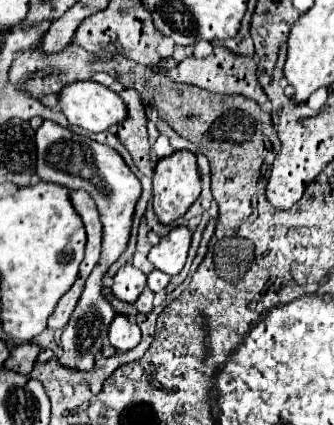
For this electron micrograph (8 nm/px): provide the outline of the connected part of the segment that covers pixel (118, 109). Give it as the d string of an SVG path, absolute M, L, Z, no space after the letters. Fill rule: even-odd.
M72 82L58 92L58 106L66 120L88 132L104 132L126 118L122 98L110 88L92 82Z

